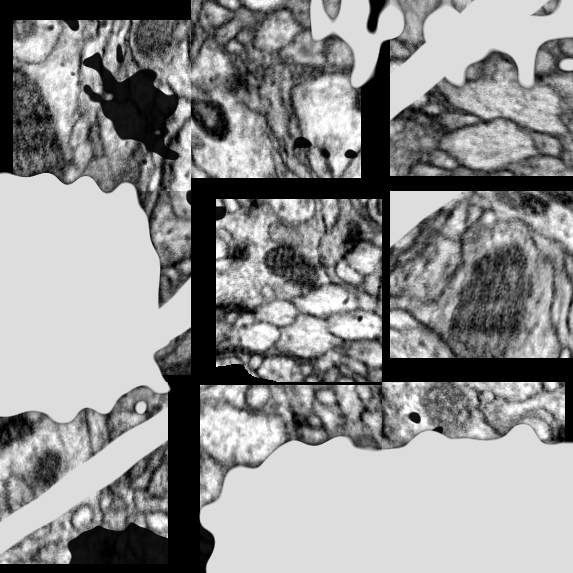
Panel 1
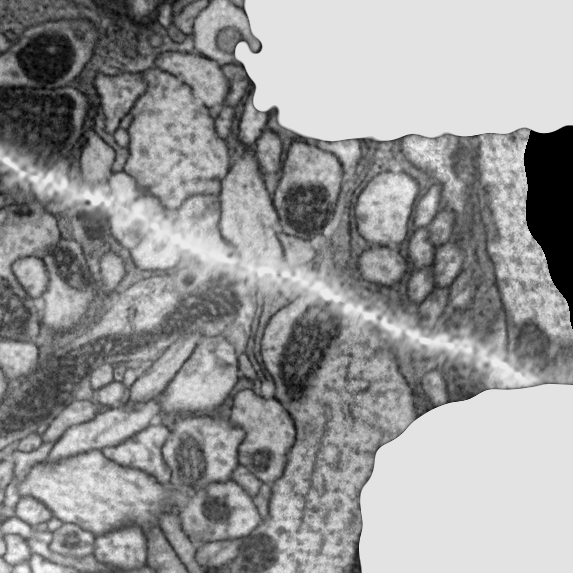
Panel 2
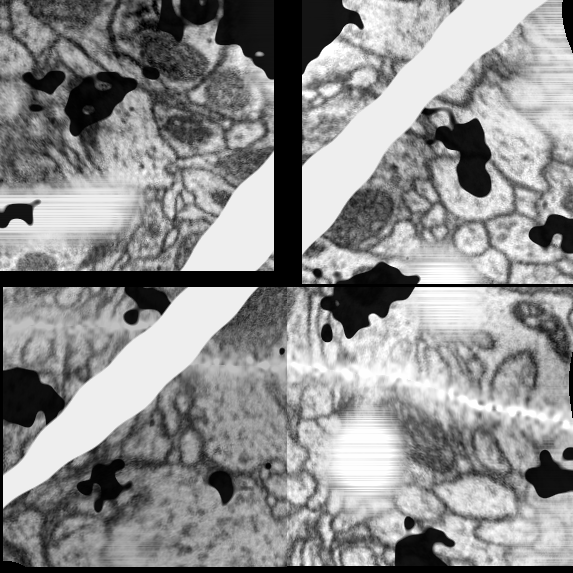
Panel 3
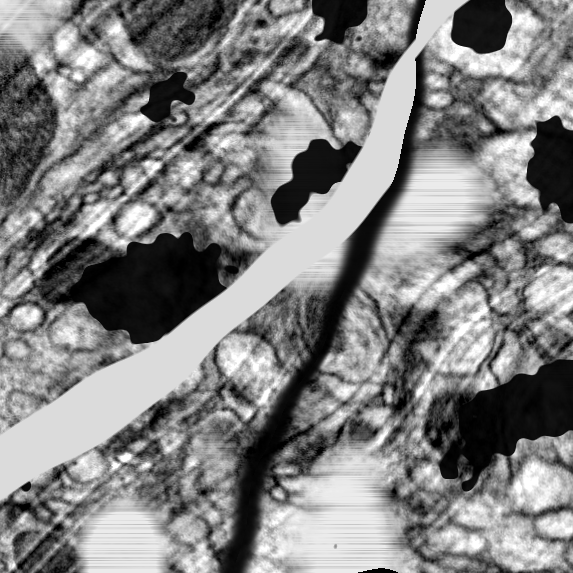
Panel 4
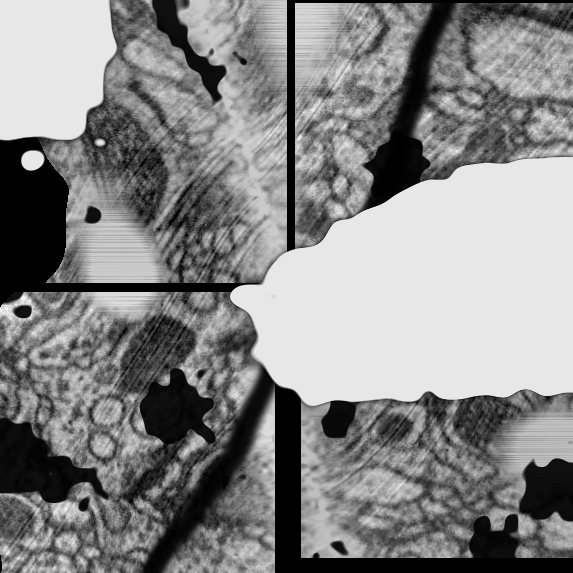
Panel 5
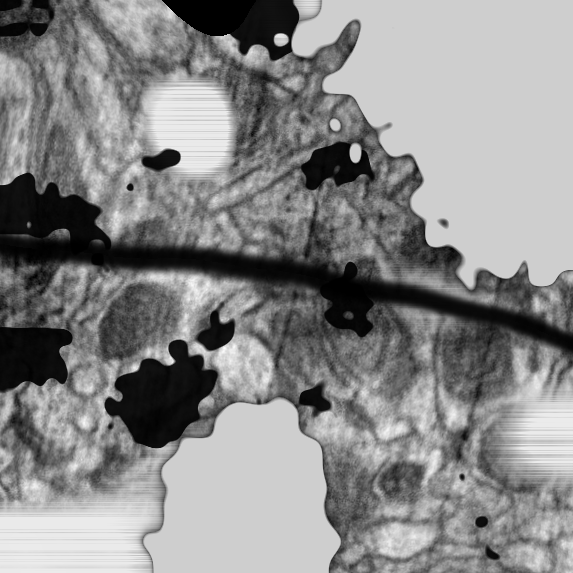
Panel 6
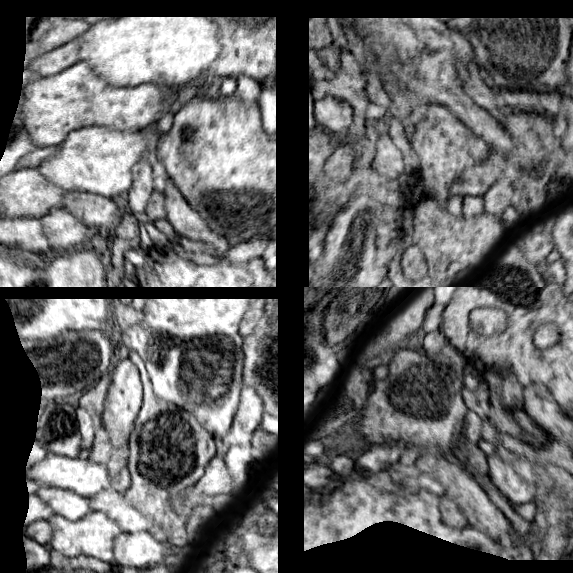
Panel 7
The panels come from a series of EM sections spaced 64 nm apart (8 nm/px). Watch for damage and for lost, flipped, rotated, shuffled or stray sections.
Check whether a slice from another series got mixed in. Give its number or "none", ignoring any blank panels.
2

